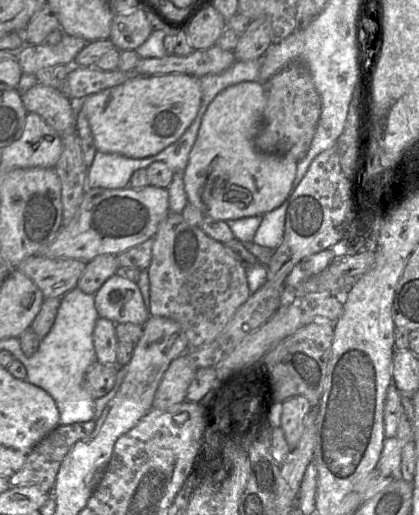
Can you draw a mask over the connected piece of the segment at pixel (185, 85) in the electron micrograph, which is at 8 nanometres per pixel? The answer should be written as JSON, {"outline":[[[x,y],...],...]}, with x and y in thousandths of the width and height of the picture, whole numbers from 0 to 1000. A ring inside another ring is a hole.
{"outline":[[[406,142],[325,148],[203,188],[193,200],[229,291],[339,309],[368,303],[420,276],[458,241],[482,196],[475,150]]]}

